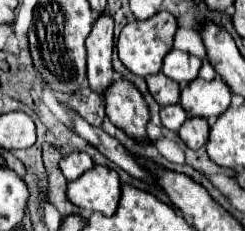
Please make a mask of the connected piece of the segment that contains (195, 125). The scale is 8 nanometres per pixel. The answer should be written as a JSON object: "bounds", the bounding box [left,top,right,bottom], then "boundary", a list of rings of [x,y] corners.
{"bounds":[177,117,209,149],"boundary":[[[189,117],[187,123],[183,123],[183,127],[177,131],[179,137],[185,141],[187,147],[191,149],[199,149],[207,143],[209,139],[209,123],[207,119],[199,119],[199,117]]]}

